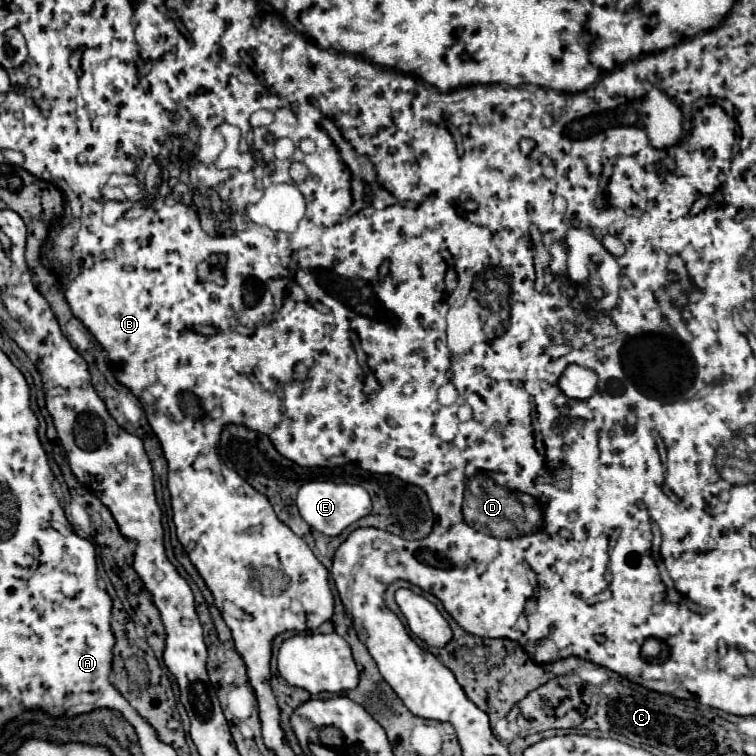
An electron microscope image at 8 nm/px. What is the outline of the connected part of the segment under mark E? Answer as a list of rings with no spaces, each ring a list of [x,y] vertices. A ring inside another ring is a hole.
[[[307,482],[299,488],[295,500],[301,518],[317,532],[325,536],[339,536],[345,528],[355,524],[357,520],[369,516],[371,498],[363,486],[355,484],[335,484],[335,482]]]

